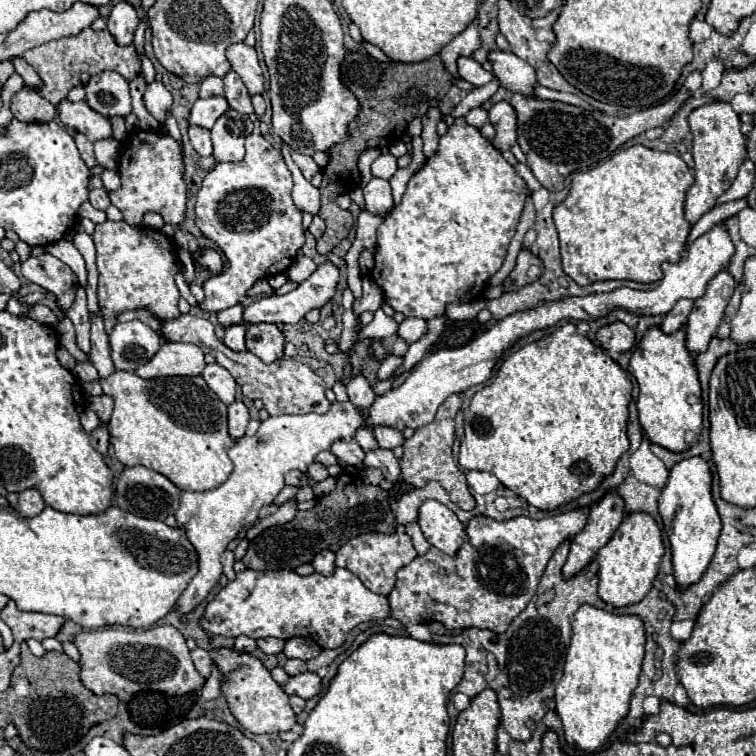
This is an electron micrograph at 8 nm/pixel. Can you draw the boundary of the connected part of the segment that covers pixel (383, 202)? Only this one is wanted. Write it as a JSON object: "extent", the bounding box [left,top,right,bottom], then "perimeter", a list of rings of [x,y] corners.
{"extent":[363,178,393,214],"perimeter":[[[371,178],[367,186],[363,188],[365,204],[367,210],[373,214],[385,214],[393,208],[393,196],[391,196],[391,186],[387,180],[381,178]]]}

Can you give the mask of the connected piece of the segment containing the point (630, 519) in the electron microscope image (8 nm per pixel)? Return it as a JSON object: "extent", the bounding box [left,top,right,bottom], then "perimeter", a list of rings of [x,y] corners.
{"extent":[597,514,663,606],"perimeter":[[[627,514],[613,538],[597,552],[597,562],[599,562],[599,596],[613,604],[613,606],[627,606],[639,602],[651,588],[653,582],[659,574],[659,562],[663,558],[663,542],[661,542],[661,530],[657,522],[649,514]]]}

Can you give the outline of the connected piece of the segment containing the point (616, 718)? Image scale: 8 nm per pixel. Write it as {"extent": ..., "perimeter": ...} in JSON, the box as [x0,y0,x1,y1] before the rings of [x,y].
{"extent":[555,606,645,752],"perimeter":[[[581,606],[573,618],[573,638],[565,658],[563,678],[555,690],[555,712],[559,714],[565,730],[565,740],[579,750],[597,752],[611,732],[619,726],[621,718],[629,712],[629,700],[637,686],[641,664],[645,658],[645,630],[637,614],[615,614],[595,606]]]}

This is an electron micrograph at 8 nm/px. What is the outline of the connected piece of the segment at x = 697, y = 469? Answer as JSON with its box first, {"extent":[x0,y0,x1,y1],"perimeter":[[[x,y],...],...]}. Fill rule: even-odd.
{"extent":[659,456,721,588],"perimeter":[[[701,456],[687,458],[671,468],[669,482],[659,496],[659,512],[671,542],[673,574],[679,588],[687,588],[703,576],[717,548],[717,540],[721,534],[721,518],[711,494],[711,482],[713,474],[709,464]],[[679,506],[681,512],[675,512]]]}

